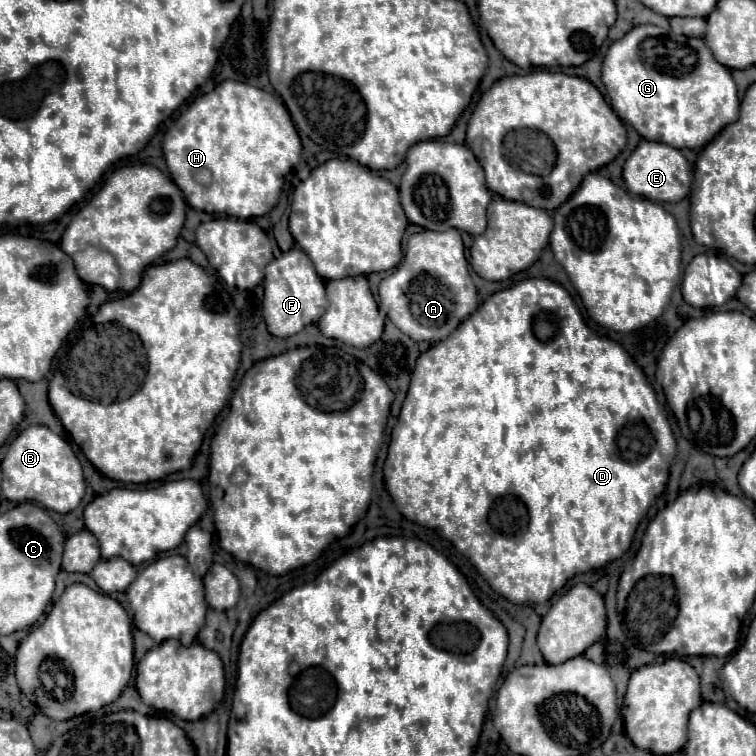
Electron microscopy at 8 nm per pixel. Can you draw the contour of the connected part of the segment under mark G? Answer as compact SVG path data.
M637 25L623 39L615 41L605 55L601 79L611 99L611 107L621 121L633 125L643 139L667 143L675 149L701 149L725 125L739 119L739 95L731 69L715 61L703 39L679 37L657 25Z

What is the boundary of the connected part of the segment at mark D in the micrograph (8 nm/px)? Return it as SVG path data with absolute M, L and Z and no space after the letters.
M525 279L487 297L483 305L473 315L469 315L447 339L435 343L429 351L419 355L399 421L391 431L383 475L389 495L407 519L417 525L435 529L443 539L449 539L455 549L475 565L479 575L491 585L495 593L503 595L511 603L525 605L545 603L573 575L601 569L609 561L619 559L629 549L633 533L639 521L645 517L649 505L663 493L673 457L675 439L667 414L631 355L613 339L593 333L585 325L571 295L559 283L549 279Z

